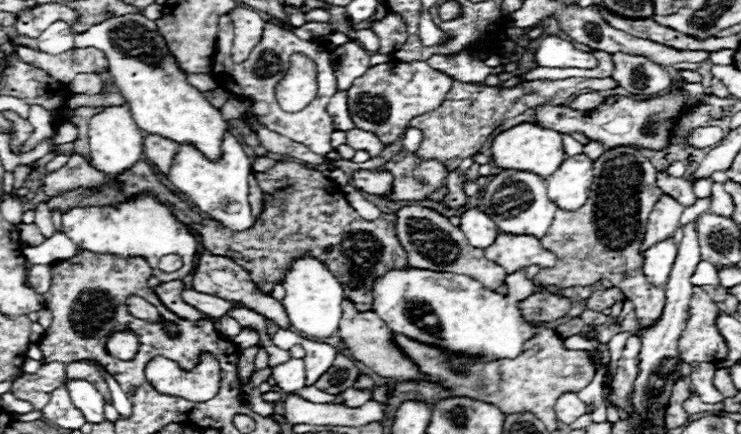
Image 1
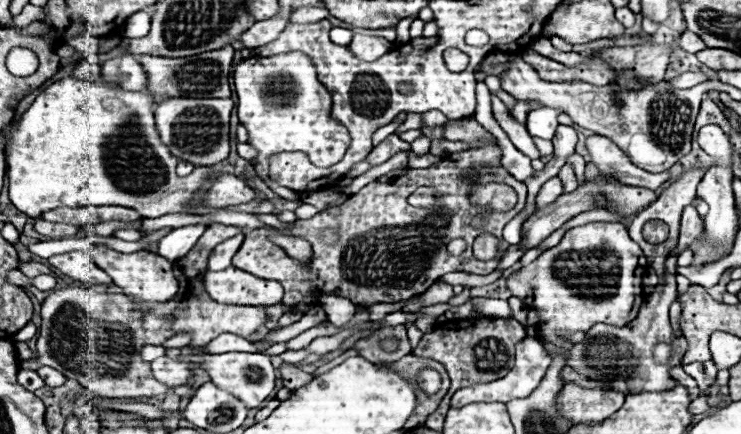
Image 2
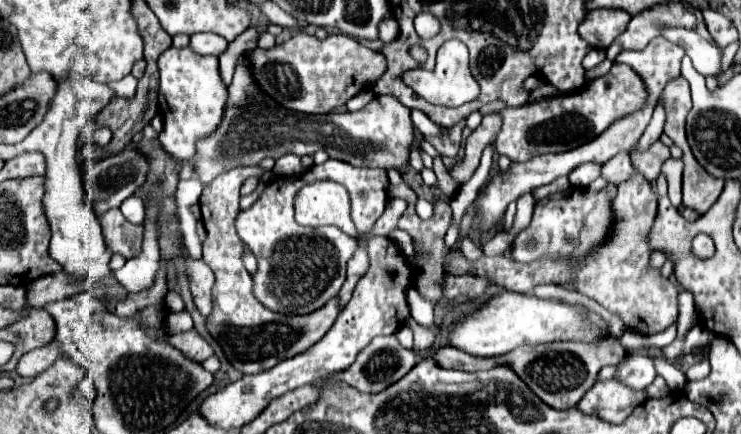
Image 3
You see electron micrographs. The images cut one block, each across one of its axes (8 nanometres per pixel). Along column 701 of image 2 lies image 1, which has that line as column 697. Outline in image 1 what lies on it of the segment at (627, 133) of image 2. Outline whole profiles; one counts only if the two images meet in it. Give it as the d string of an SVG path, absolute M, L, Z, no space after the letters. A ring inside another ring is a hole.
M686 84L676 94L664 94L660 98L652 98L652 100L608 96L606 102L602 102L600 106L596 106L590 112L578 112L578 110L572 110L566 106L552 106L552 104L536 106L532 110L536 116L536 124L556 130L560 134L580 132L588 140L600 142L604 146L604 150L612 150L618 146L632 146L632 148L640 146L640 148L648 148L648 150L664 150L670 144L668 142L670 134L672 134L682 110L686 106L696 104L704 96L706 96L706 92L704 92L702 84Z

